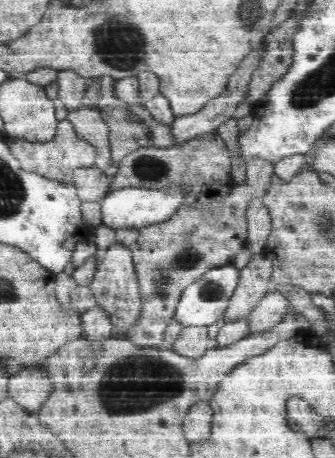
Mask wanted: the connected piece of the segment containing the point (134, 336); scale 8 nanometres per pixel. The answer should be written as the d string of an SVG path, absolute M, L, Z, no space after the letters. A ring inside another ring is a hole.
M251 156L246 165L248 185L237 186L225 203L211 206L210 212L209 207L195 209L179 206L163 221L142 227L141 235L130 245L140 310L122 337L141 349L163 348L165 332L174 319L174 311L183 290L201 279L210 269L231 263L235 254L245 246L247 200L255 194L262 197L267 191L275 163L275 160Z

